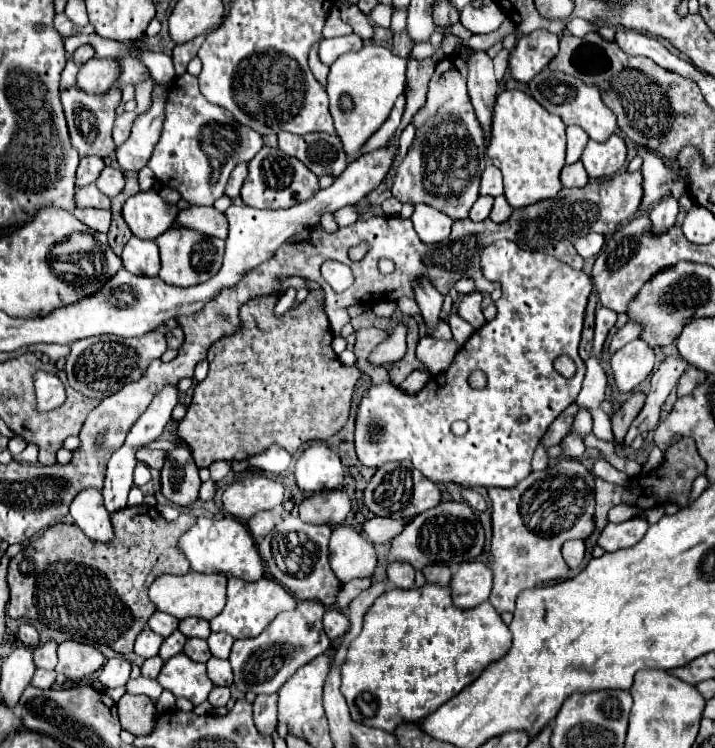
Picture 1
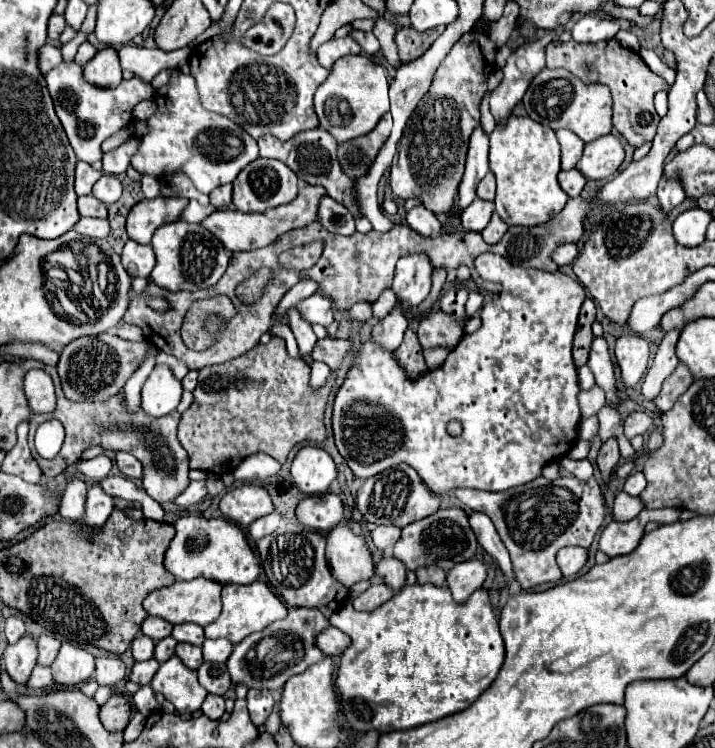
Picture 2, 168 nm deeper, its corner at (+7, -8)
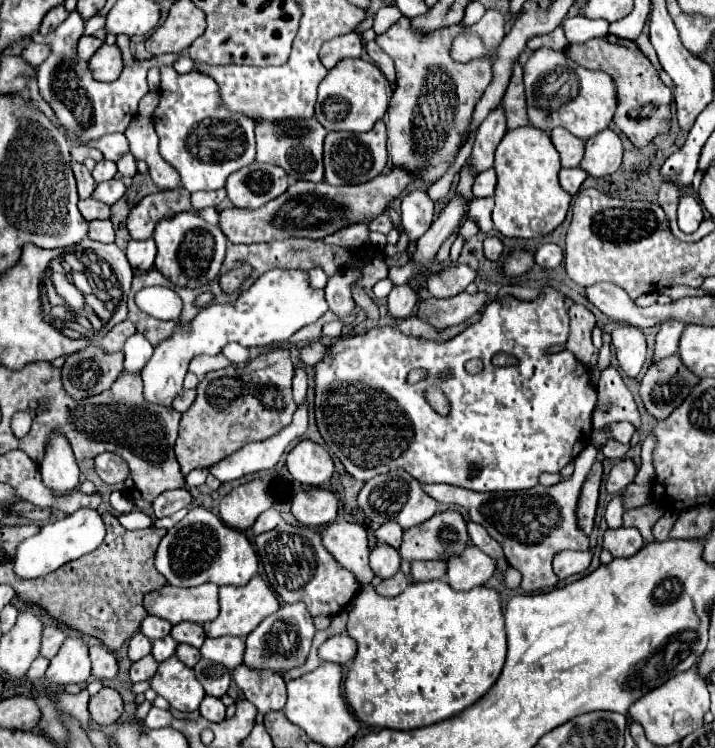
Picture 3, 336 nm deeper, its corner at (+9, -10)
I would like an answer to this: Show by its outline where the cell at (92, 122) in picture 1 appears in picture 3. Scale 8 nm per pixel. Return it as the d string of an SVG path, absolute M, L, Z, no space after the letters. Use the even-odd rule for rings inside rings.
M72 11L68 19L62 25L58 25L58 29L48 37L42 37L40 33L32 35L32 41L48 43L52 47L48 59L38 67L38 89L42 99L52 107L60 127L68 133L68 141L72 147L86 147L86 143L100 139L102 135L126 131L134 115L138 115L140 99L148 93L146 85L148 69L154 65L172 65L178 57L176 53L170 53L138 61L132 67L124 67L120 79L102 83L92 79L88 63L78 59L76 55L76 43L82 37L82 31L84 31L84 19L80 17L78 11Z

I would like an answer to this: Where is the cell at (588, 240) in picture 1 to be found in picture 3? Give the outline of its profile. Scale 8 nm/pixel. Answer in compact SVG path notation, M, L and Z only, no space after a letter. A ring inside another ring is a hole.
M544 243L538 251L536 251L536 263L540 267L546 267L546 269L556 269L560 263L562 263L564 255L562 255L562 249L554 243Z

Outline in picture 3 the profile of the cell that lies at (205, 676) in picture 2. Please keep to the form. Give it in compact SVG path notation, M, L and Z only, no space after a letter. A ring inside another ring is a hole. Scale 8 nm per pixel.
M200 659L194 665L194 673L196 673L196 679L200 681L200 685L204 687L206 695L222 697L228 691L230 671L224 665L208 661L208 659Z

